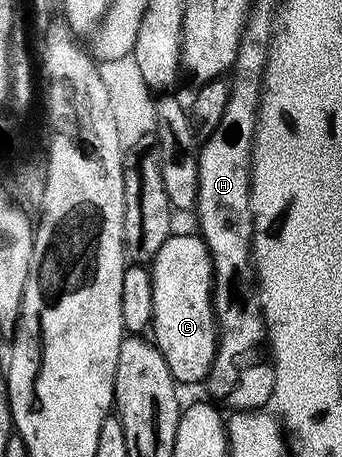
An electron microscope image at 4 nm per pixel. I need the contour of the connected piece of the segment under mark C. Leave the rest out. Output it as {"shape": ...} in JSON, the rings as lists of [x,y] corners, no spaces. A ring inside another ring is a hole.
{"shape":[[[199,234],[169,235],[150,264],[153,291],[150,335],[177,384],[203,384],[214,364],[218,328],[212,312],[212,258]]]}

